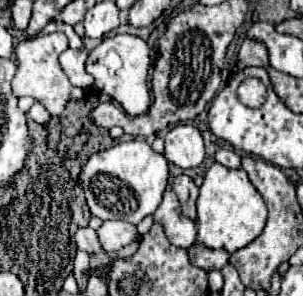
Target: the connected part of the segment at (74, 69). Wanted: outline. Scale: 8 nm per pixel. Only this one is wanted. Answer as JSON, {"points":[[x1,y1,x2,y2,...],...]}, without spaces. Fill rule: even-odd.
{"points":[[67,48,61,54,61,68,63,68,63,72,67,74,67,78,71,80,73,86,79,86,83,90,87,90,87,88,93,86,93,78,85,72,85,60,87,60,87,56,89,56,89,52,85,48,81,48,81,50]]}

